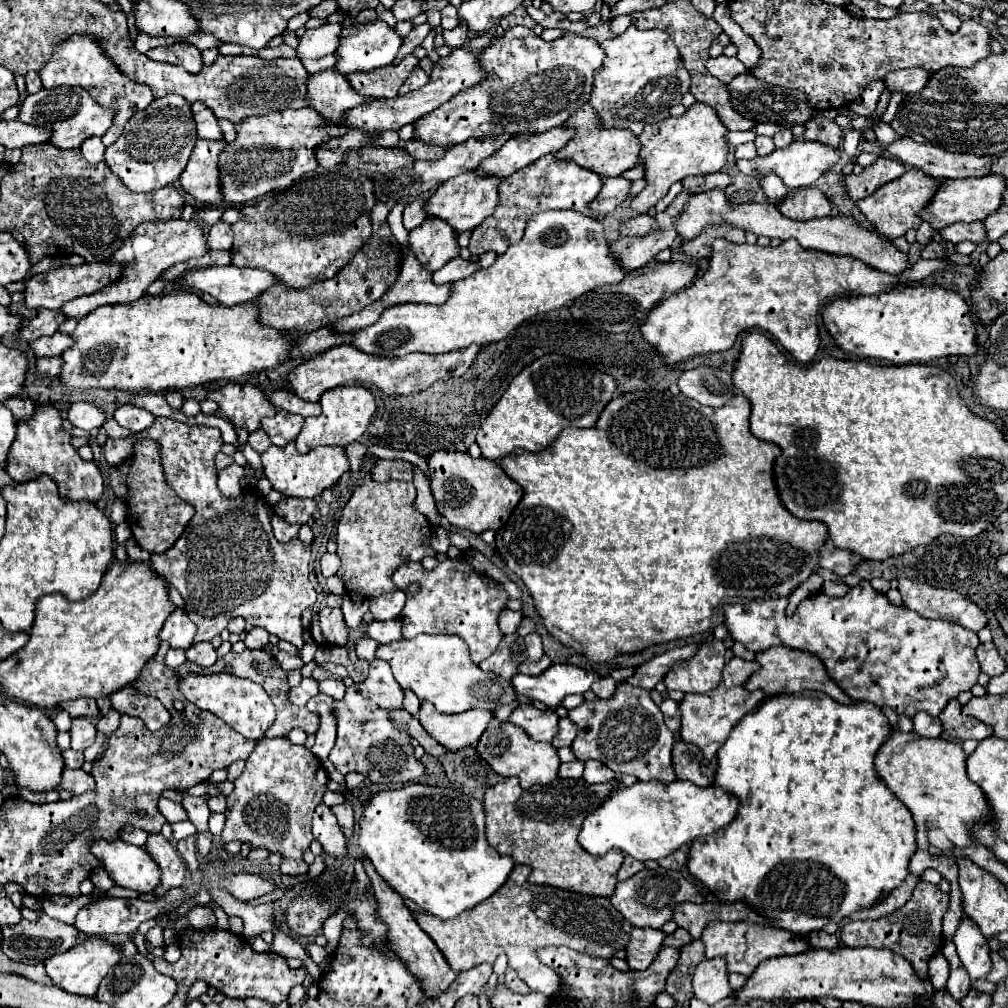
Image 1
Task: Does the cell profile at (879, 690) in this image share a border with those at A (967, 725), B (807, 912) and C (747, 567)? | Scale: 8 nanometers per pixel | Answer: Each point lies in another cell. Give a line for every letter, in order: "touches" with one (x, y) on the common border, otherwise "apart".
A: touches (945, 705)
B: touches (868, 702)
C: touches (763, 599)

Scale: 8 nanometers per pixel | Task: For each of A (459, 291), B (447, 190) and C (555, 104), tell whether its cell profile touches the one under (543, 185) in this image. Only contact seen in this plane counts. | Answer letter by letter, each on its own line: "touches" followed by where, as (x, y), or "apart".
A: touches (547, 210)
B: touches (496, 206)
C: apart

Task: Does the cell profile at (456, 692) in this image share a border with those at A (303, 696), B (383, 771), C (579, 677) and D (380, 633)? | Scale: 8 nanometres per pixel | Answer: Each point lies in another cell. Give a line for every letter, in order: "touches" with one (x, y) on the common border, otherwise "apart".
A: apart
B: touches (391, 671)
C: touches (513, 687)
D: touches (391, 641)

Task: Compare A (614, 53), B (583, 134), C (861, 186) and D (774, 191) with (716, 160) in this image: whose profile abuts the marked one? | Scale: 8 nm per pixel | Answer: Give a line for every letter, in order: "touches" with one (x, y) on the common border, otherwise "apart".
A: touches (653, 123)
B: touches (639, 149)
C: apart
D: apart

